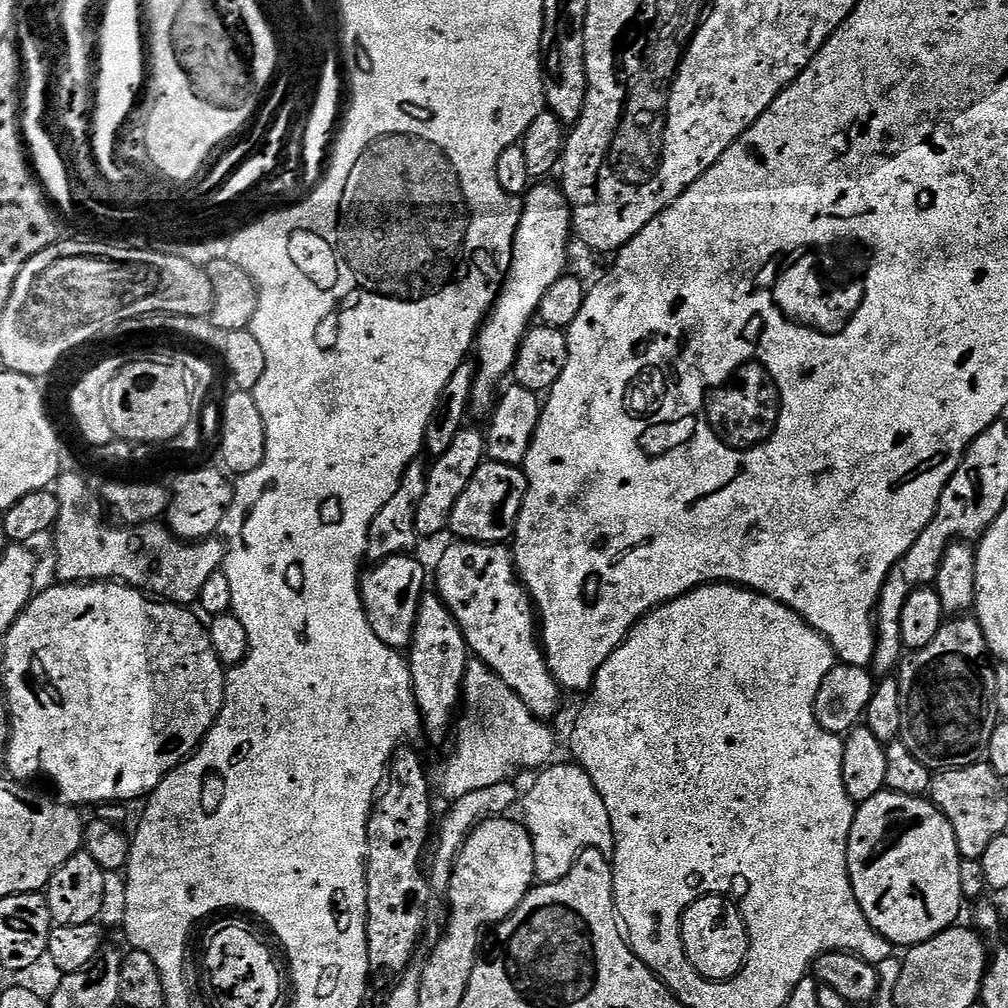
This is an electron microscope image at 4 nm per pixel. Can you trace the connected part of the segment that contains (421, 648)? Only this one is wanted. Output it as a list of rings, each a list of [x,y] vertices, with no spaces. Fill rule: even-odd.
[[[425,594],[420,598],[418,618],[414,626],[412,642],[406,652],[408,669],[412,675],[412,689],[416,708],[420,711],[423,731],[440,736],[454,724],[452,711],[462,704],[464,675],[468,673],[470,649],[458,622],[450,610],[440,601],[439,595]],[[432,595],[432,596],[431,596]],[[452,724],[452,725],[451,725]]]

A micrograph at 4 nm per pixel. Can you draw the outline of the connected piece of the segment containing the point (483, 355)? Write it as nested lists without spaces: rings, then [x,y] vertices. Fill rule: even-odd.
[[[548,182],[537,183],[523,197],[520,221],[516,227],[516,237],[512,243],[512,257],[506,265],[506,271],[503,273],[496,302],[487,313],[486,319],[480,324],[478,335],[474,340],[474,357],[476,356],[477,361],[475,360],[476,380],[472,383],[472,398],[470,401],[470,408],[473,413],[484,411],[484,413],[487,413],[493,407],[494,393],[497,391],[496,383],[507,372],[509,375],[515,369],[516,352],[520,348],[520,341],[528,333],[546,290],[560,276],[565,275],[567,268],[564,267],[568,264],[568,236],[570,237],[571,232],[572,209],[569,208],[567,200],[564,199],[563,191],[559,187],[551,188]]]

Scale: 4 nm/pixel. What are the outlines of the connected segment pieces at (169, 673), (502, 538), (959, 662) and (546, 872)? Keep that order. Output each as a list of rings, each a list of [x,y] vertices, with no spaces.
[[[89,582],[87,584],[61,584],[57,583],[56,588],[48,588],[45,592],[37,591],[32,597],[32,601],[24,607],[23,612],[14,622],[14,626],[8,629],[4,640],[4,692],[3,695],[8,701],[8,718],[10,727],[8,729],[8,758],[6,767],[8,767],[7,775],[17,782],[31,781],[31,776],[36,776],[39,772],[45,772],[54,783],[60,787],[59,795],[63,797],[67,803],[73,806],[81,806],[80,804],[92,804],[91,806],[99,806],[102,804],[119,804],[121,802],[129,802],[128,800],[136,800],[147,797],[156,787],[160,785],[160,779],[168,772],[173,772],[184,760],[188,759],[193,752],[199,748],[201,742],[204,741],[204,735],[207,734],[214,726],[214,722],[218,718],[218,714],[224,705],[224,682],[226,679],[226,669],[224,665],[218,662],[218,654],[214,654],[214,646],[210,646],[210,638],[208,637],[208,629],[202,623],[201,617],[195,611],[189,610],[187,607],[179,604],[169,604],[159,598],[153,598],[151,595],[145,594],[139,588],[132,588],[128,584],[119,582]]]
[[[485,462],[474,474],[474,478],[470,478],[458,502],[454,502],[447,531],[453,532],[457,541],[469,540],[475,544],[504,544],[511,541],[527,493],[528,480],[524,476],[523,467]]]
[[[975,618],[949,619],[934,634],[930,646],[917,648],[909,656],[898,668],[902,706],[899,740],[918,762],[933,770],[981,763],[998,717],[994,706],[996,670],[980,623]]]
[[[552,762],[539,773],[532,789],[523,797],[522,823],[528,829],[534,846],[536,884],[558,882],[570,874],[574,862],[587,848],[611,858],[614,854],[614,830],[602,794],[594,786],[590,774],[575,762]]]

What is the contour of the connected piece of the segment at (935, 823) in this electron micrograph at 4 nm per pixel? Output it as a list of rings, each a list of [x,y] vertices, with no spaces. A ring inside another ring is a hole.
[[[885,790],[874,794],[874,798],[870,798],[867,802],[857,807],[856,817],[852,823],[850,838],[848,839],[848,869],[852,875],[854,898],[858,898],[858,906],[862,906],[862,914],[866,914],[870,926],[874,926],[874,930],[878,930],[878,934],[882,934],[882,938],[886,938],[893,946],[921,944],[930,938],[934,938],[939,932],[944,932],[953,927],[959,921],[956,919],[960,916],[960,904],[963,905],[965,903],[965,898],[962,894],[962,878],[958,878],[958,866],[961,859],[962,857],[954,838],[954,826],[950,826],[950,822],[938,811],[931,799],[907,796],[906,794]]]

